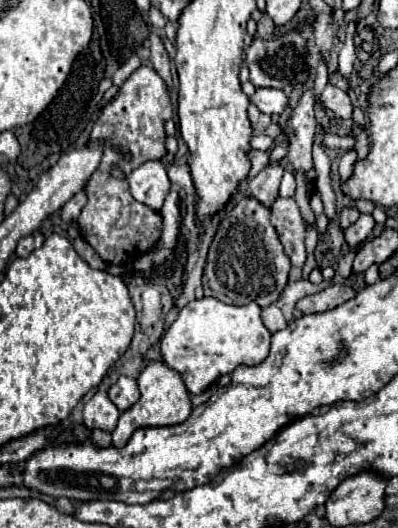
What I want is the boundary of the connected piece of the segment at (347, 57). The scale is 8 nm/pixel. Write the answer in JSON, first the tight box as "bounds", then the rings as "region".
{"bounds":[338,22,357,78],"region":[[[350,22],[346,26],[346,39],[338,56],[338,71],[345,78],[350,77],[354,71],[355,62],[357,61],[354,45],[355,34],[356,25],[355,23]]]}

